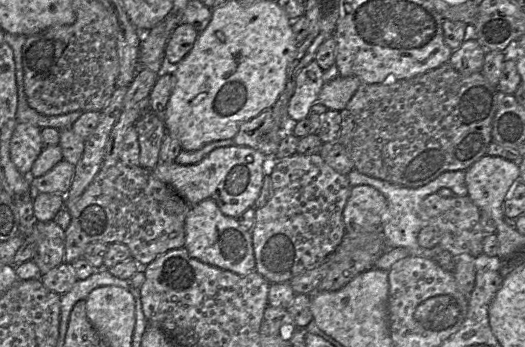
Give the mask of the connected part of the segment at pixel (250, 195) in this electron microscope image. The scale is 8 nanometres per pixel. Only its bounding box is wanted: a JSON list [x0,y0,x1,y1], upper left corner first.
[153,145,265,218]

